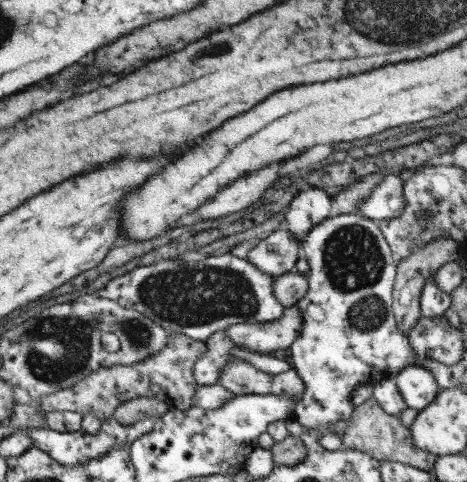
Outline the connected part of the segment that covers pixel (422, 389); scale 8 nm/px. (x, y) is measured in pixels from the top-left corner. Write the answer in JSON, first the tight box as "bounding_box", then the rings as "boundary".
{"bounding_box":[392,366,439,409],"boundary":[[[406,366],[392,377],[398,393],[410,409],[424,409],[439,392],[432,374],[420,366]]]}

